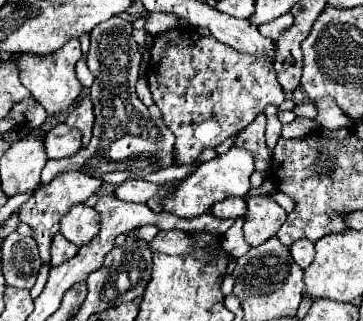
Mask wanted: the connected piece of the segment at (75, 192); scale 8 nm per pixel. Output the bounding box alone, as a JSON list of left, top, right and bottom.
[19,171,103,263]

